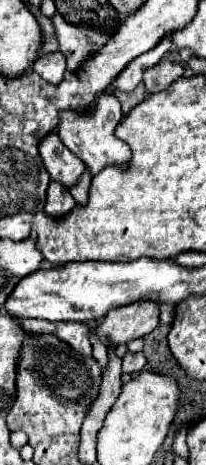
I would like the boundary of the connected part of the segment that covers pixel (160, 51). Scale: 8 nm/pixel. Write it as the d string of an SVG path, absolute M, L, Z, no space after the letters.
M167 35L167 37L163 37L163 41L155 47L155 49L151 49L151 51L147 51L145 55L139 55L139 57L135 57L119 75L117 75L117 79L105 89L107 93L111 93L111 91L125 91L125 93L131 93L131 91L135 91L135 87L143 81L143 73L149 69L149 67L153 67L153 65L157 65L159 61L161 61L161 57L167 53L171 49L171 37Z

